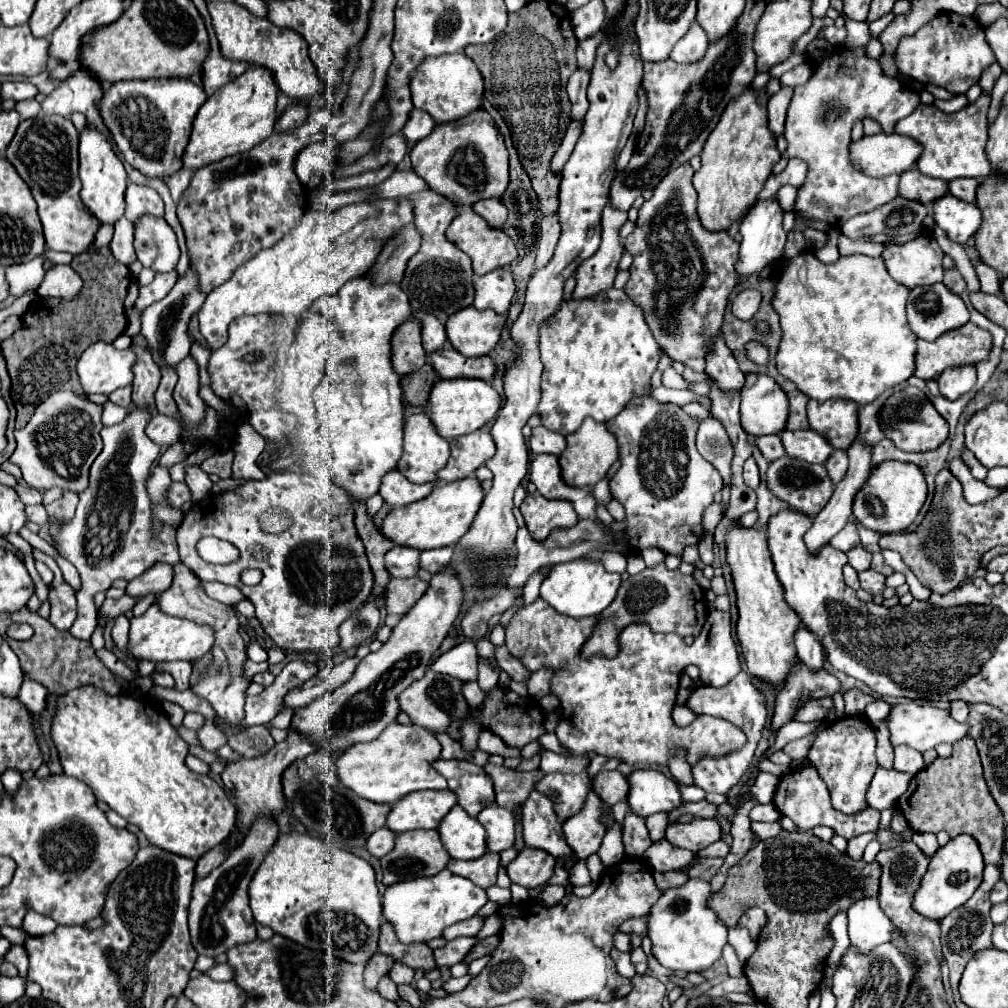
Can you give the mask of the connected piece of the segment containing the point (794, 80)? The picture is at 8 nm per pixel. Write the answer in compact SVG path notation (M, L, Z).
M805 62L789 71L780 77L781 86L795 87L803 85L811 76L812 68L809 62Z

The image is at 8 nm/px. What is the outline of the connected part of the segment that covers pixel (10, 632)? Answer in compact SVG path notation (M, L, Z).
M12 624L7 630L7 638L21 641L28 640L33 634L33 629L27 624Z

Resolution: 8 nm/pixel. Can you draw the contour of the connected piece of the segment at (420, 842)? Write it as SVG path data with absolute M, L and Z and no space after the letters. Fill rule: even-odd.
M411 830L411 832L403 832L397 834L395 840L395 848L381 858L381 866L383 866L383 884L391 886L403 880L415 880L415 878L423 878L423 876L435 876L437 872L441 872L447 862L449 862L449 852L441 842L441 836L437 830Z

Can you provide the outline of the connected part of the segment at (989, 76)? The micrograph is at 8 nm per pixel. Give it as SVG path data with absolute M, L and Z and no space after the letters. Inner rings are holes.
M997 62L993 64L993 68L987 68L987 72L983 72L983 76L981 76L981 80L979 80L979 86L983 88L983 92L991 94L993 84L995 84L995 80L999 78L999 74L1001 74L1001 66L999 66Z

